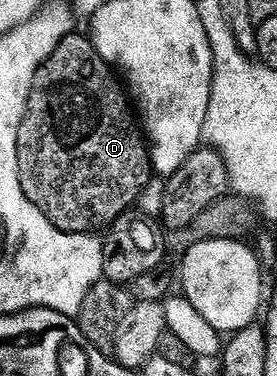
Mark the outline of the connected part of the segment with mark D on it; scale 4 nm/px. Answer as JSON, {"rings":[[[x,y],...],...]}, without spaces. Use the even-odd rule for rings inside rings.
{"rings":[[[73,35],[62,39],[62,43],[58,43],[58,47],[54,47],[52,54],[41,60],[38,71],[32,80],[32,86],[28,89],[28,101],[24,105],[20,126],[16,128],[16,150],[18,151],[18,179],[22,183],[22,191],[26,195],[26,199],[30,199],[30,203],[38,206],[46,215],[46,219],[50,219],[50,223],[54,223],[54,227],[58,227],[63,233],[96,235],[107,230],[108,226],[114,224],[119,217],[125,216],[131,210],[128,208],[143,195],[144,188],[151,183],[152,177],[154,178],[152,154],[146,144],[145,134],[134,116],[134,109],[130,104],[125,86],[114,76],[112,66],[101,59],[96,46],[87,36]]]}

